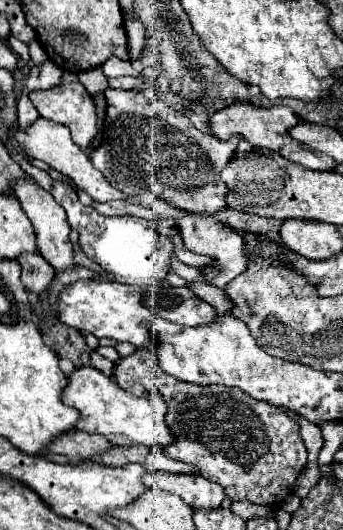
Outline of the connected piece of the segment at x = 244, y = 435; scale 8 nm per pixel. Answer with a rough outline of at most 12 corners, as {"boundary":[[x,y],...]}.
{"boundary":[[138,348],[114,368],[162,394],[174,442],[232,500],[276,508],[308,450],[278,406],[176,380]]}

